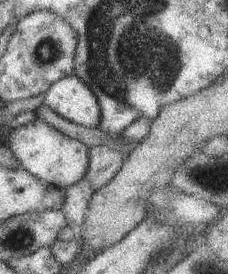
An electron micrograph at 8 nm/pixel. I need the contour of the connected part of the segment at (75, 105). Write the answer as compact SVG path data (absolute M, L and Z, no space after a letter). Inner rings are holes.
M74 74L54 82L43 104L68 122L87 128L97 128L100 110L93 93Z

